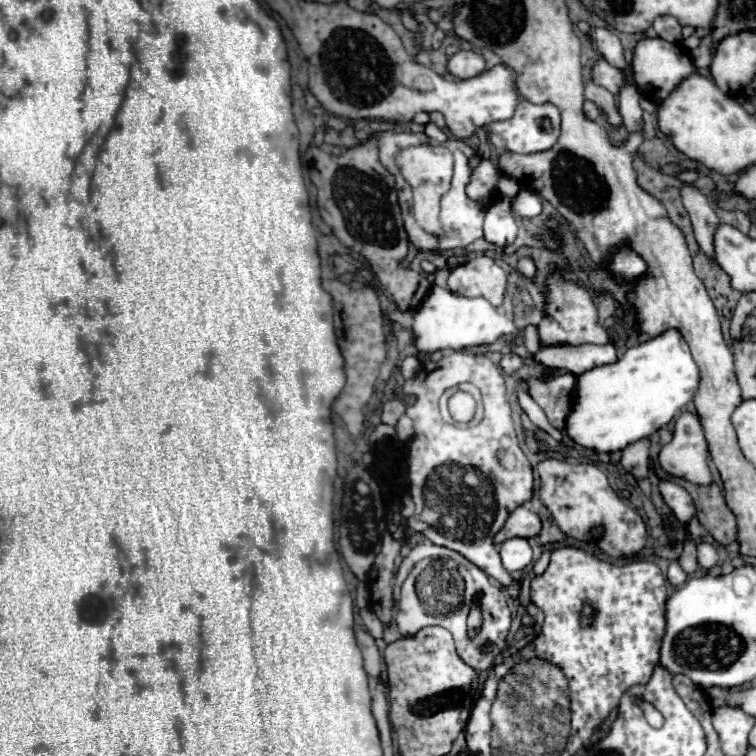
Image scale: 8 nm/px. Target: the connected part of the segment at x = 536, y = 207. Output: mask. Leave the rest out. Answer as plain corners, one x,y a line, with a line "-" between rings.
520,190
520,194
512,202
512,212
520,218
534,218
542,210
542,198
536,192

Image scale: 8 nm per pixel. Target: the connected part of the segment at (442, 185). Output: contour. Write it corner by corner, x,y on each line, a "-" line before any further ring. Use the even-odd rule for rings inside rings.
418,144
402,148
396,154
396,164
414,194
446,194
454,174
454,158
448,148

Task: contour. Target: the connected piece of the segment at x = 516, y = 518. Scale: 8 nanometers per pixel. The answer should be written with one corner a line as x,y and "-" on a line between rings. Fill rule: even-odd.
518,506
506,520
506,524
502,526
502,530
494,536
494,544
502,544
508,538
514,536
522,536
522,538
532,538
540,532
540,518
528,510
526,506

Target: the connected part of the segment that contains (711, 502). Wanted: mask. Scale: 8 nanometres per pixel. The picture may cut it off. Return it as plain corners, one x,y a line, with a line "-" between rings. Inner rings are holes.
716,484
696,486
696,496
692,496
698,506
700,524
714,536
714,540
722,546
732,544
736,540
736,520
734,514
724,508
724,498

